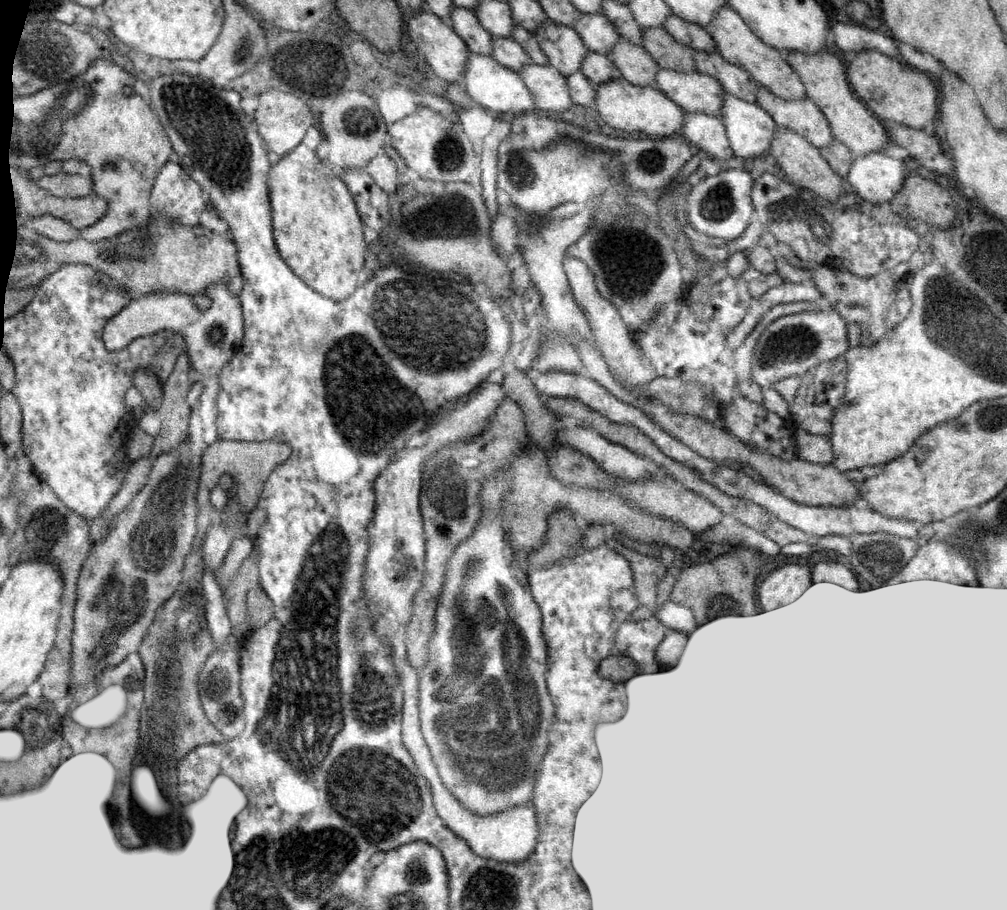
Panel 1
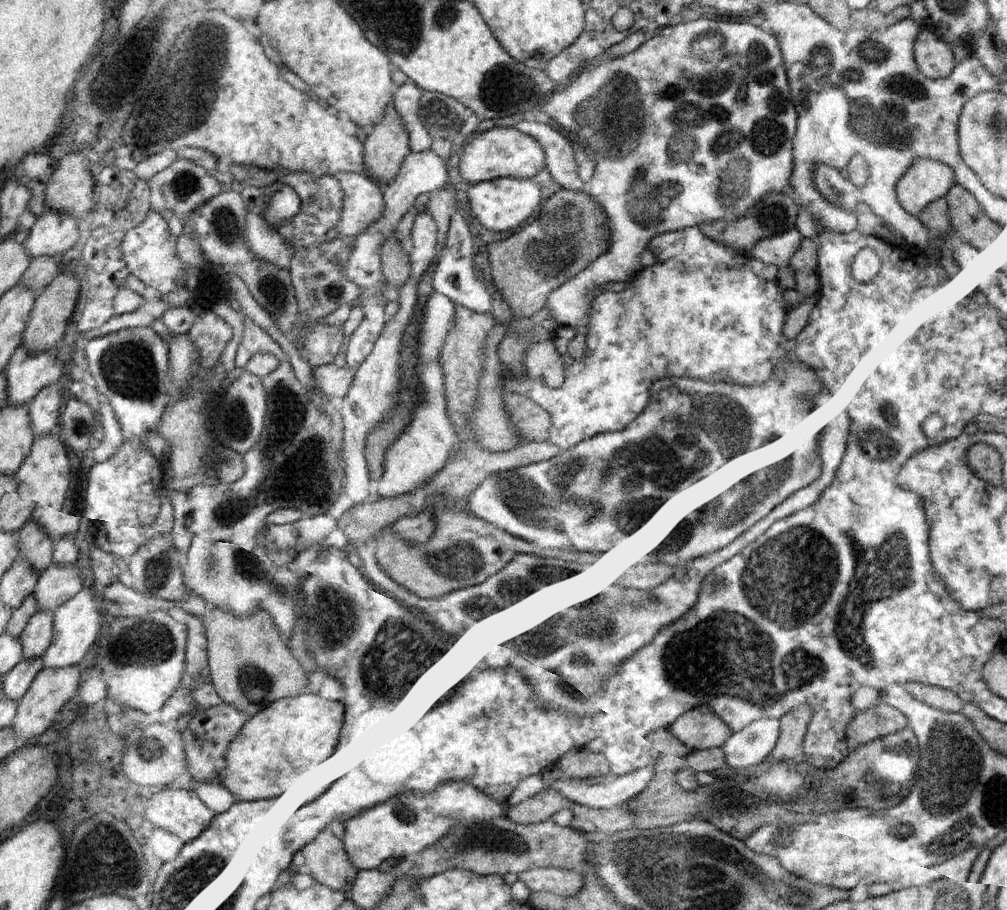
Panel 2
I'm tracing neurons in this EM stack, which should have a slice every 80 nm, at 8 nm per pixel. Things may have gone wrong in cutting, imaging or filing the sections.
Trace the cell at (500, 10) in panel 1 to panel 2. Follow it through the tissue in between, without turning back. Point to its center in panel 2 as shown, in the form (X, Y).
(6, 652)

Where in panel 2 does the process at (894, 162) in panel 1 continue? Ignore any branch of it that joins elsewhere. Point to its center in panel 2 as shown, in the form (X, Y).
(54, 233)

